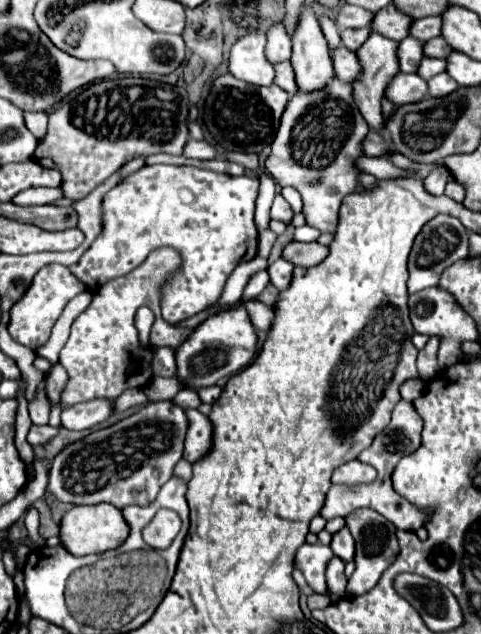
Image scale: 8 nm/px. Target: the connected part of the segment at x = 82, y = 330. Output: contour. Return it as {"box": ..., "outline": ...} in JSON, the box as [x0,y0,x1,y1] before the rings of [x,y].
{"box":[60,247,190,406],"outline":[[[164,247],[151,252],[138,270],[104,284],[98,292],[94,292],[90,306],[74,320],[72,334],[66,346],[60,352],[60,364],[66,368],[70,380],[62,392],[62,404],[72,406],[76,402],[92,400],[92,398],[118,398],[126,390],[126,376],[134,372],[132,348],[138,348],[138,330],[134,326],[134,314],[140,306],[148,306],[154,312],[154,324],[150,330],[152,348],[180,344],[190,330],[174,328],[164,322],[160,316],[160,286],[162,280],[169,278],[180,266],[180,256]]]}

